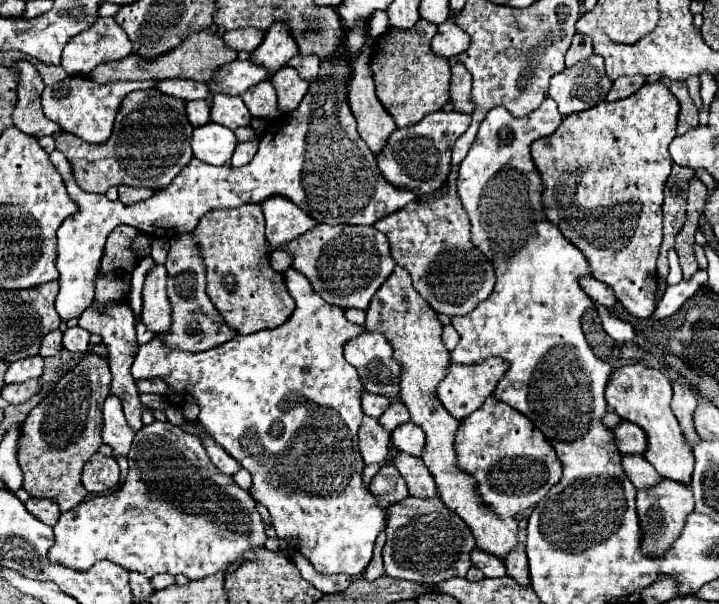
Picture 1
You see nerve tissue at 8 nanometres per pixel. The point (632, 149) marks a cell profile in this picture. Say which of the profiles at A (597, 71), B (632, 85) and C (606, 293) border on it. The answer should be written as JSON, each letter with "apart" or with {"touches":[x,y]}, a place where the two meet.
{"A":{"touches":[584,110]},"B":{"touches":[628,95]},"C":{"touches":[609,287]}}

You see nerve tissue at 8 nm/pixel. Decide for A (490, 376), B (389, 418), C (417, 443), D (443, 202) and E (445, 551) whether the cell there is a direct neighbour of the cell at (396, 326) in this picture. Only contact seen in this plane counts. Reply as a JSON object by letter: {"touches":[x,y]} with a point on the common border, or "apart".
{"A":{"touches":[439,398]},"B":{"touches":[405,407]},"C":{"touches":[423,433]},"D":{"touches":[416,289]},"E":{"touches":[459,517]}}

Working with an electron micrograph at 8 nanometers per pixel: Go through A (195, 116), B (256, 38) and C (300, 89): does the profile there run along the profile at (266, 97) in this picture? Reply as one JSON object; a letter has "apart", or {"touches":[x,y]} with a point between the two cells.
{"A":"apart","B":"apart","C":{"touches":[276,96]}}

